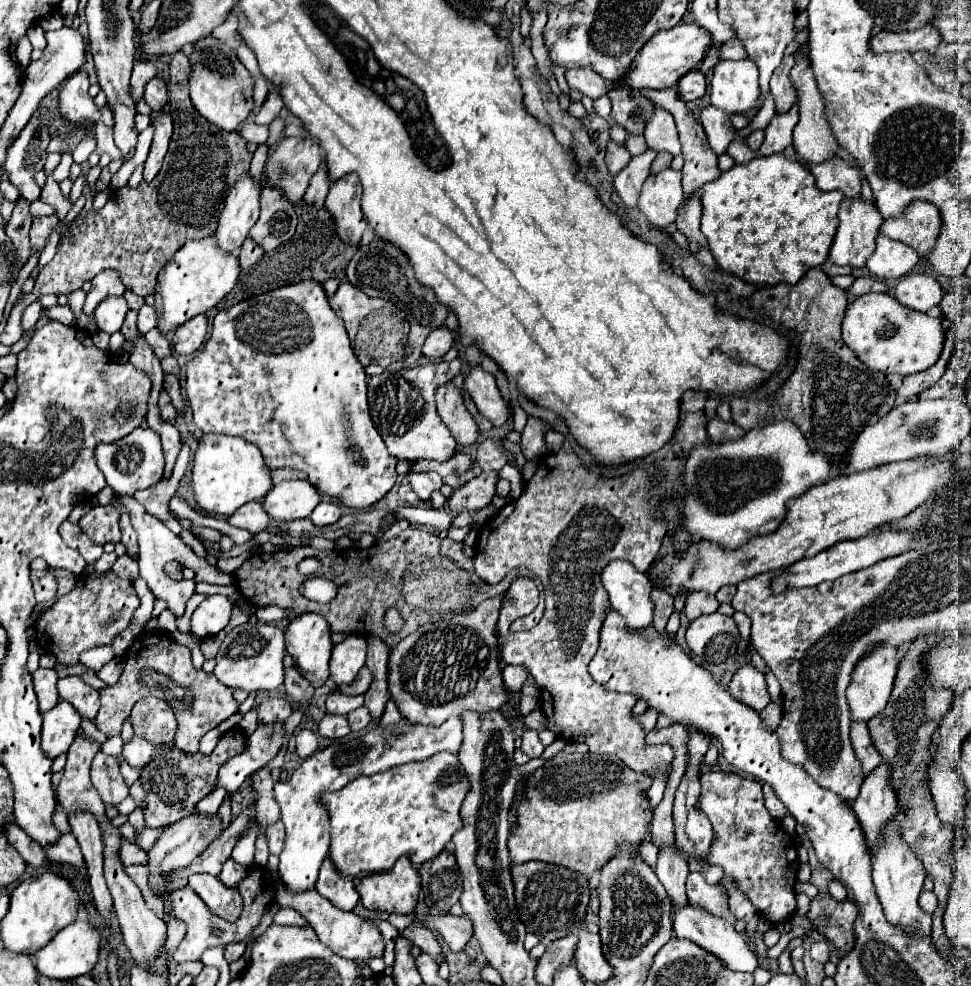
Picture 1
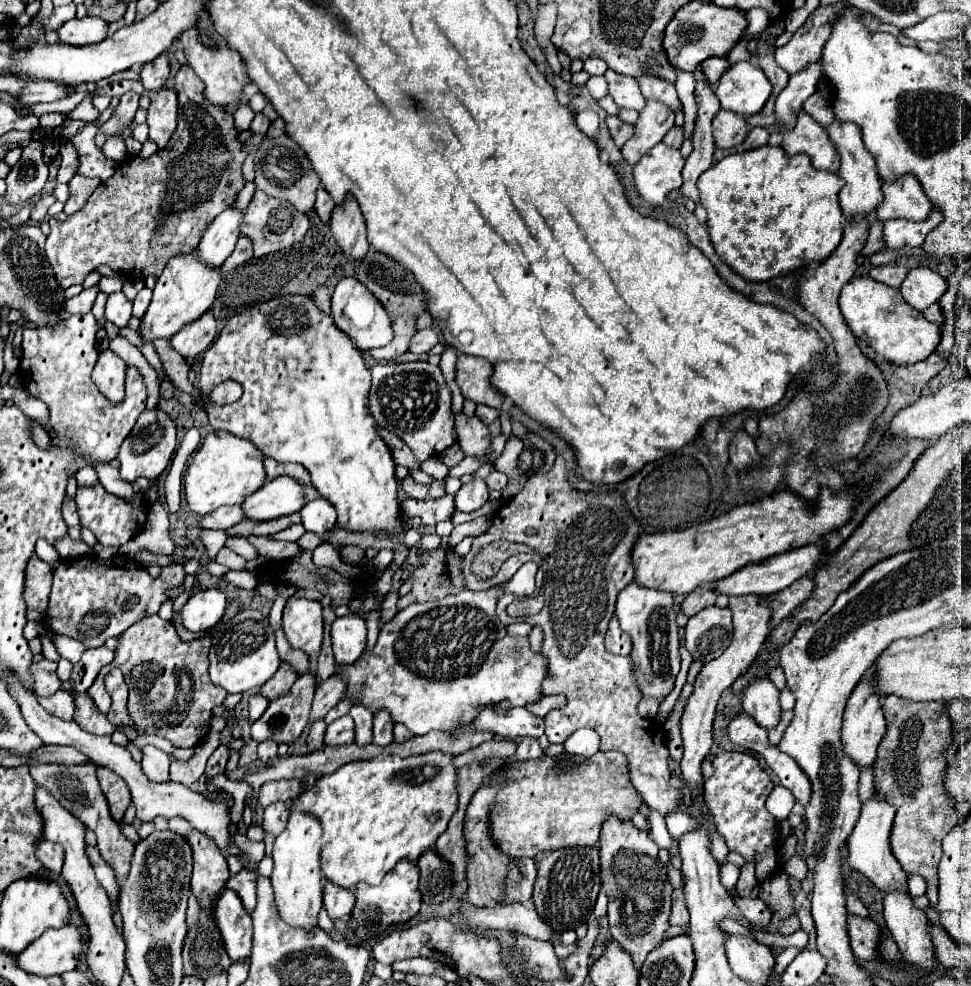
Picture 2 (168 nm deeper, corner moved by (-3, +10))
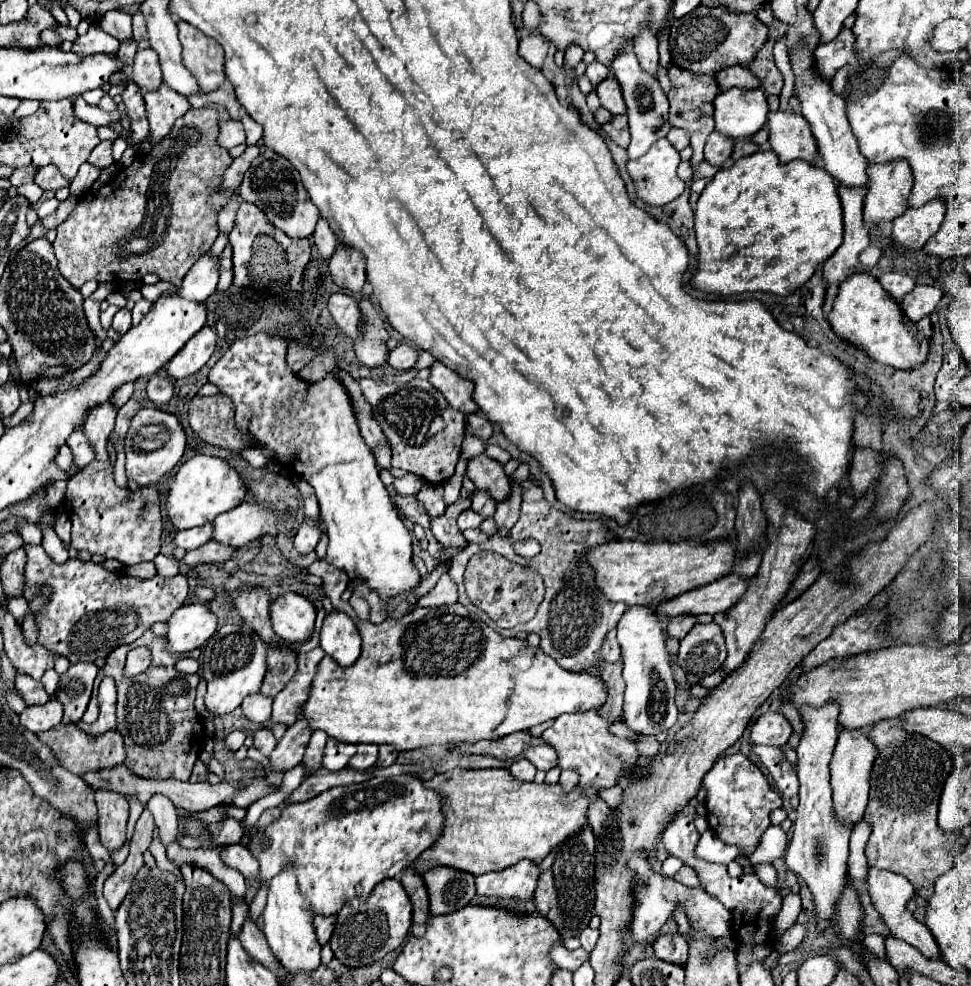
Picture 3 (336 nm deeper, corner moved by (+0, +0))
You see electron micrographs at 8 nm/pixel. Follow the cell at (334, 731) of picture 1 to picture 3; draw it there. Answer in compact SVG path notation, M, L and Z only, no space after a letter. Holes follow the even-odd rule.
M327 739L325 751L323 751L323 767L329 771L339 771L339 769L347 767L347 763L355 755L355 751L357 751L357 747L351 743Z

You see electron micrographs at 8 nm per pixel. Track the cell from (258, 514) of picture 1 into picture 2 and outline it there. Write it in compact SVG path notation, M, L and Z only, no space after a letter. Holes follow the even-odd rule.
M230 505L230 507L220 507L204 515L200 525L204 529L230 529L232 525L240 523L242 519L244 519L244 511L240 509L240 505Z

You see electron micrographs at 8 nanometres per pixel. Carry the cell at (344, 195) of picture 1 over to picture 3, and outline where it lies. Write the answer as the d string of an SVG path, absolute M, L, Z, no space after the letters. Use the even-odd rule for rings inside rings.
M337 245L337 251L329 261L329 273L335 285L355 293L361 291L365 285L365 259L361 251Z

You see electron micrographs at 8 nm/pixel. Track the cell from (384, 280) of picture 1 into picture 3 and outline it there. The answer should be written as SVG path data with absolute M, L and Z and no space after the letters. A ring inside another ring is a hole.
M361 299L361 339L355 339L355 355L367 367L381 367L385 365L389 351L385 347L389 339L389 331L385 321L381 319L377 307L369 299Z

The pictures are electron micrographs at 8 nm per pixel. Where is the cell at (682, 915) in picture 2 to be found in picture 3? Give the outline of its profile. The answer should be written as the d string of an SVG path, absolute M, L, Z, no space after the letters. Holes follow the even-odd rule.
M677 933L677 935L665 935L661 937L655 945L655 957L663 959L667 963L677 963L681 967L685 967L685 959L689 957L689 947L687 941Z

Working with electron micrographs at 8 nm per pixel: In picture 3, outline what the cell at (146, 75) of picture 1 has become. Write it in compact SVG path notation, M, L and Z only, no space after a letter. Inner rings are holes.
M101 141L101 145L97 145L97 149L93 149L93 153L89 155L89 165L93 167L109 167L113 163L113 157L111 157L111 147L113 143L111 141Z

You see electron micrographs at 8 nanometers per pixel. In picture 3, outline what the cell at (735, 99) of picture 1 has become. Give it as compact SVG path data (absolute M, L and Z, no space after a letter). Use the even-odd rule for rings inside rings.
M727 89L715 99L715 131L737 141L755 135L767 123L767 101L763 89Z

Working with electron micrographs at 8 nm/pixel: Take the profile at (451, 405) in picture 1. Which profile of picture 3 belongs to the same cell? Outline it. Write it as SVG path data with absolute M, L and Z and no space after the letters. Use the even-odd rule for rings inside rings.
M479 455L467 465L467 477L475 483L475 491L487 493L495 503L501 503L509 497L509 477L503 471L503 465Z

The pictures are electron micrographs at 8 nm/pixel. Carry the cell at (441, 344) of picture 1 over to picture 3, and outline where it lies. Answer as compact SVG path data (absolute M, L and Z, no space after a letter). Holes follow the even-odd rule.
M397 345L391 353L389 353L389 359L387 363L393 367L393 369L399 369L399 371L407 371L407 369L413 369L417 361L417 351L409 345Z

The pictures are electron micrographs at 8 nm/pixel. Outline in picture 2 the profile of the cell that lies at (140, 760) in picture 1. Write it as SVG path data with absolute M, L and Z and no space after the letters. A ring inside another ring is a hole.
M154 745L142 747L142 771L150 781L168 781L168 755Z

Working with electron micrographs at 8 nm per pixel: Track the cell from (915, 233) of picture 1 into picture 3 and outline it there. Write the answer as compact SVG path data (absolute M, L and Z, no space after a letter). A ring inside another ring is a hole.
M905 159L889 163L869 163L869 191L863 205L863 219L869 225L893 221L907 209L907 197L913 187L911 167Z

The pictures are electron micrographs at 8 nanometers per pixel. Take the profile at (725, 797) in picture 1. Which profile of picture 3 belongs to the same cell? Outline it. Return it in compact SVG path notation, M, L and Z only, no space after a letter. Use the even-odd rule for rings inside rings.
M741 753L717 759L717 763L705 775L703 787L707 791L707 821L709 827L713 827L713 833L727 845L741 847L743 855L753 853L761 835L771 825L769 813L783 805L781 795L769 787L761 769Z

